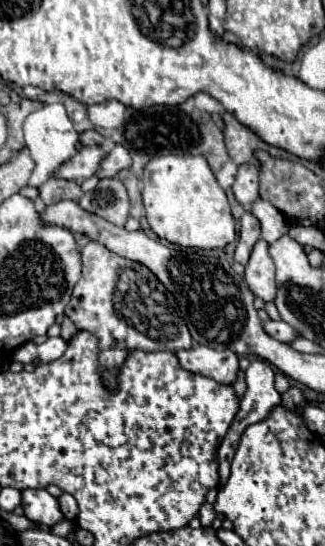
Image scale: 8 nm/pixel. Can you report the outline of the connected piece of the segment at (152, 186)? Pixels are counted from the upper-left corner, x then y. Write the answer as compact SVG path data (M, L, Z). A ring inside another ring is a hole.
M159 155L151 159L143 171L143 203L149 227L169 243L219 249L237 239L227 195L203 155Z

